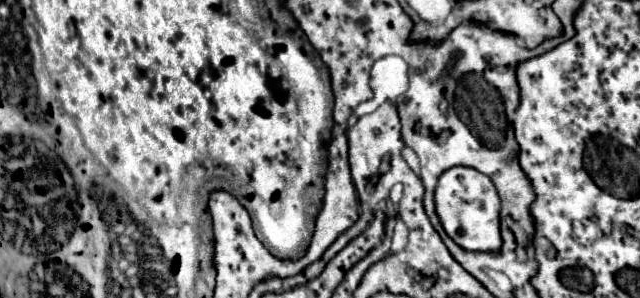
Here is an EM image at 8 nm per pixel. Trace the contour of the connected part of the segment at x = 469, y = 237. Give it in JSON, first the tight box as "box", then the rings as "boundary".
{"box":[435,167,501,253],"boundary":[[[451,167],[447,169],[435,189],[435,211],[445,233],[465,251],[499,253],[501,233],[499,233],[499,211],[501,201],[493,181],[471,169],[471,167]]]}

